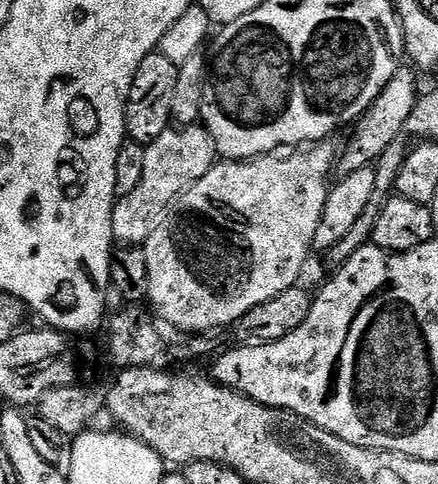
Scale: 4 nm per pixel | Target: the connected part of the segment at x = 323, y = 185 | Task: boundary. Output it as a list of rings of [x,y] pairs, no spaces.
[[[316,143],[303,151],[254,157],[251,161],[221,160],[176,202],[166,223],[142,246],[148,268],[146,301],[165,326],[173,325],[184,335],[224,331],[254,307],[282,295],[282,291],[299,282],[296,280],[308,261],[308,253],[313,252],[314,231],[318,231],[338,161],[337,150],[330,146]]]

